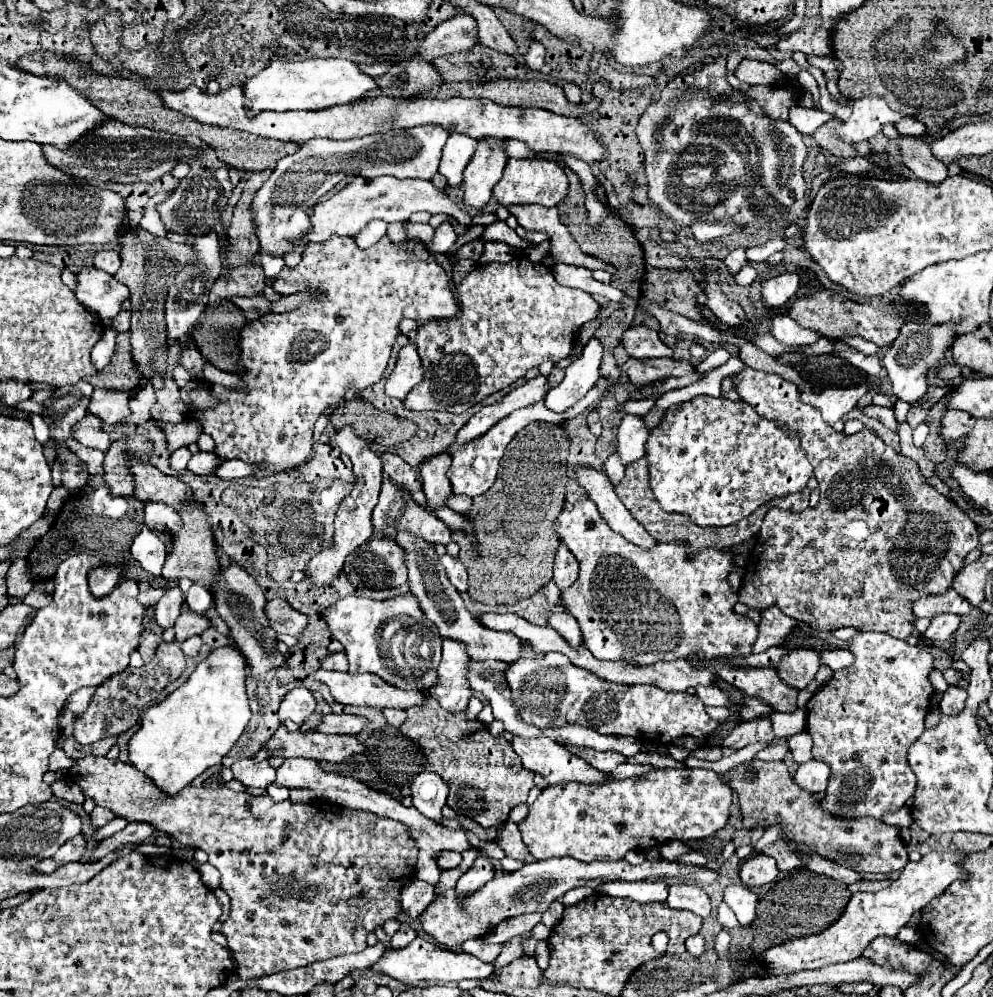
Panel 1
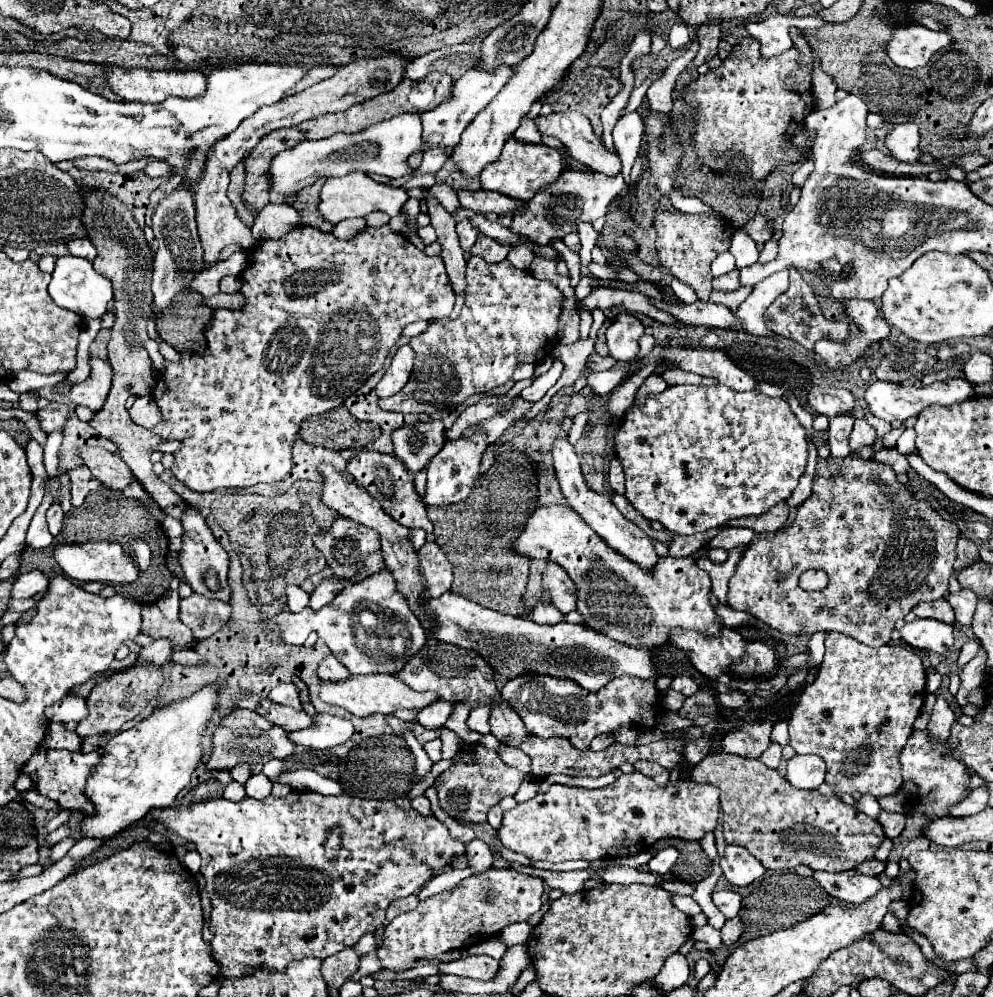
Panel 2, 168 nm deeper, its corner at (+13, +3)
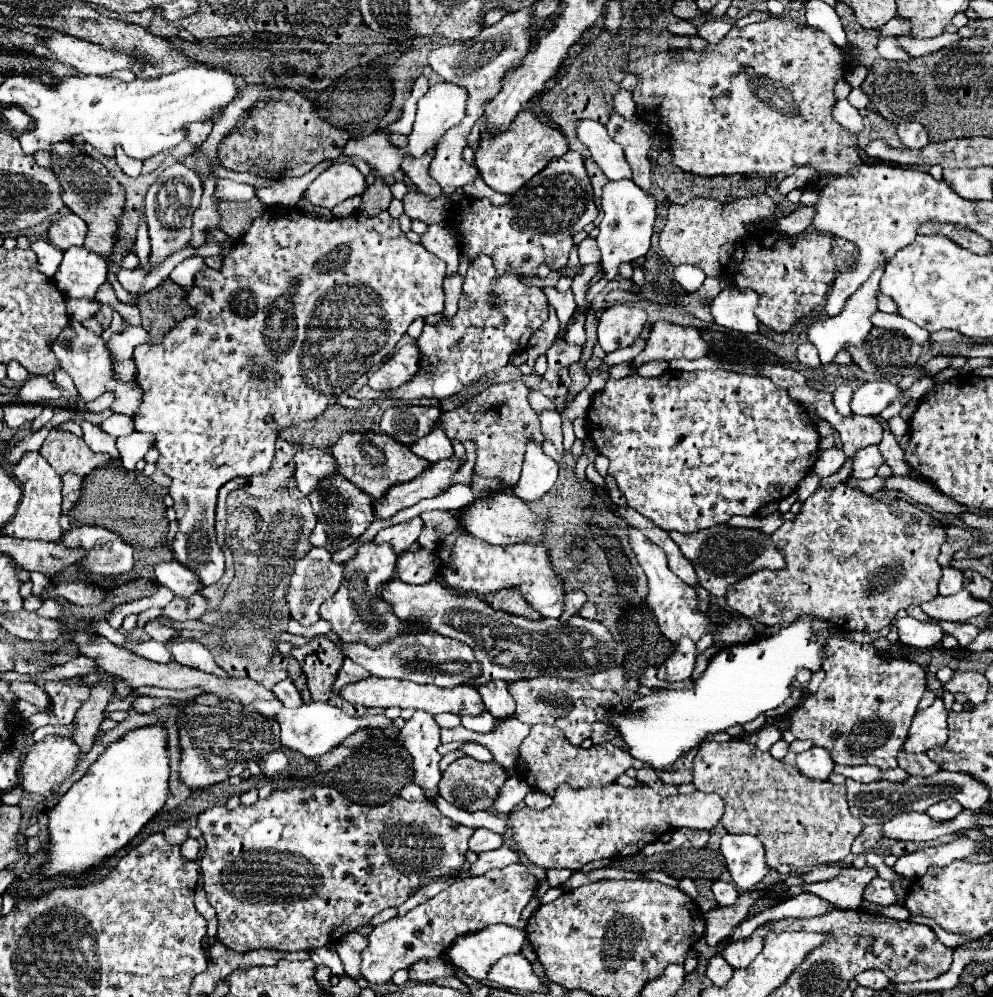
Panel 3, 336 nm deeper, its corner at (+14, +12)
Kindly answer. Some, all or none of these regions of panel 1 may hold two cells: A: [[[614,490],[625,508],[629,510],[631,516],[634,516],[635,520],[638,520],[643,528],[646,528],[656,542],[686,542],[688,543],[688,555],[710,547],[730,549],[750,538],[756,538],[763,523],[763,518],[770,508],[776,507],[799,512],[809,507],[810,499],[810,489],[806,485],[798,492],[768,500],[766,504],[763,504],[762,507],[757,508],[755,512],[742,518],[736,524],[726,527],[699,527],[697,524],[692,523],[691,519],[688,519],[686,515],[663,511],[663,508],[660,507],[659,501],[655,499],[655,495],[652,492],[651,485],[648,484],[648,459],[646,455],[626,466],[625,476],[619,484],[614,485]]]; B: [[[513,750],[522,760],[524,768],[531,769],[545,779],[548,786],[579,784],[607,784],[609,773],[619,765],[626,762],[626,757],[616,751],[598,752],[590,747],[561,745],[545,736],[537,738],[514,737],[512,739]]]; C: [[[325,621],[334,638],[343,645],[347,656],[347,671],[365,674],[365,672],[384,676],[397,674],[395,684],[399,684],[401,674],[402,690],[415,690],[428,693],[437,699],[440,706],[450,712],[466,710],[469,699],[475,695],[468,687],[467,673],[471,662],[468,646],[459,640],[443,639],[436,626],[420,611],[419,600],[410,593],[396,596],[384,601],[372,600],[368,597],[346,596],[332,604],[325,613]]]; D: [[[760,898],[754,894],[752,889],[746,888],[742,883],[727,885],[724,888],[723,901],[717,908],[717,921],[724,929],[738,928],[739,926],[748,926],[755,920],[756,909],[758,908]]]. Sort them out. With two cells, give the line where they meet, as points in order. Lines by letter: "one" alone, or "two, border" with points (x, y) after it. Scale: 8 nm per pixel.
A: one
B: two, border (569, 748), (593, 767), (608, 773)
C: two, border (444, 639), (441, 643), (441, 658), (436, 667), (437, 679), (428, 692)
D: two, border (723, 901), (733, 913), (740, 925)

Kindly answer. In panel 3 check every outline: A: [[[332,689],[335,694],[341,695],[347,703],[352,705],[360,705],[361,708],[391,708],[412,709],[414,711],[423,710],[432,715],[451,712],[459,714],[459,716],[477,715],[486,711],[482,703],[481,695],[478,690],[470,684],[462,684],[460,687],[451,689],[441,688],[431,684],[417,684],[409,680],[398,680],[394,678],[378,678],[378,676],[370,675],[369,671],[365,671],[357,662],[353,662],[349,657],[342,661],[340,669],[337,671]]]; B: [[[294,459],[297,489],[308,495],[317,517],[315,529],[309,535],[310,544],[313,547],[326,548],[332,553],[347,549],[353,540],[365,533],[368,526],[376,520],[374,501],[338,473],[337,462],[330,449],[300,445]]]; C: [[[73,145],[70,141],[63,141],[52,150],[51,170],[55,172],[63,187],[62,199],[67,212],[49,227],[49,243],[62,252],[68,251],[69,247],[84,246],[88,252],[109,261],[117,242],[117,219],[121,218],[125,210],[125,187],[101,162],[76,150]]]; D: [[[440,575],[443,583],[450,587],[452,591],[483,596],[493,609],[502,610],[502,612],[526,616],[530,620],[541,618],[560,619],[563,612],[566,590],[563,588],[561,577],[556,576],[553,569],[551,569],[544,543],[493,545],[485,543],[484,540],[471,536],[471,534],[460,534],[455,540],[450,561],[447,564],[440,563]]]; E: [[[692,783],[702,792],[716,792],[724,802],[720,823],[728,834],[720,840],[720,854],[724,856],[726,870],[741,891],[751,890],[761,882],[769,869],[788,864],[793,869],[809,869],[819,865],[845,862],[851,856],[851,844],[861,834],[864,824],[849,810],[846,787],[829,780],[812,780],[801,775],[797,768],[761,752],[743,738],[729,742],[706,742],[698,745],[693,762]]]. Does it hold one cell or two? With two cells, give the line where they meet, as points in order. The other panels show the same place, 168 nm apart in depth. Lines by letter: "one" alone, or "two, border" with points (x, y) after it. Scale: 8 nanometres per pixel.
A: two, border (370, 675), (343, 685), (339, 689), (340, 694)
B: two, border (338, 473), (328, 476), (314, 491), (307, 494)
C: two, border (67, 212), (75, 213), (85, 223), (87, 231), (83, 240), (84, 245)
D: two, border (483, 596), (504, 587), (515, 586), (519, 589), (524, 599), (542, 617)
E: two, border (728, 833), (746, 833), (755, 837), (763, 846), (764, 861), (770, 867)

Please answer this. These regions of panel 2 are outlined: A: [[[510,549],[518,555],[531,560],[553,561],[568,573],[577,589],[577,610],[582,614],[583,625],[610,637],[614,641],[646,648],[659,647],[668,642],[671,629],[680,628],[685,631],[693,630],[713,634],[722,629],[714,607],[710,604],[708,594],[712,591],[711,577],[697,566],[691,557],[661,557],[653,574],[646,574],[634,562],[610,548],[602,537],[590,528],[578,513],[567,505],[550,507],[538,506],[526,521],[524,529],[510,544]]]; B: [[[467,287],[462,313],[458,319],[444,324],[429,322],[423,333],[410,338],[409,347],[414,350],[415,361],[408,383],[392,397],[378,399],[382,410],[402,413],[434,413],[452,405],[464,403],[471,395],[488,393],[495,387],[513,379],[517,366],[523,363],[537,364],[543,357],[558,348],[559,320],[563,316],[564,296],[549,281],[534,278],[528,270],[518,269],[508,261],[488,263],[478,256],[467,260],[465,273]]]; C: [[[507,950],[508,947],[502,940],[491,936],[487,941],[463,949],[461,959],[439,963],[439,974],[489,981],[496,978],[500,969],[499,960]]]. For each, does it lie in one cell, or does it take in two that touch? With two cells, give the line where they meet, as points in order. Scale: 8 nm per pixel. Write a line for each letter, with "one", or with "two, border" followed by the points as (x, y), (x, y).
A: one
B: one
C: two, border (462, 957), (466, 955), (487, 954), (498, 960)

